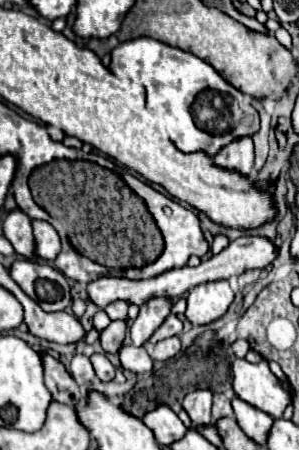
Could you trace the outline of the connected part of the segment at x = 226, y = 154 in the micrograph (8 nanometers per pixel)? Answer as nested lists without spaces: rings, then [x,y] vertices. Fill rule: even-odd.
[[[251,137],[233,139],[233,143],[225,145],[217,155],[215,163],[225,169],[237,169],[239,173],[251,177],[253,171],[253,141]]]

